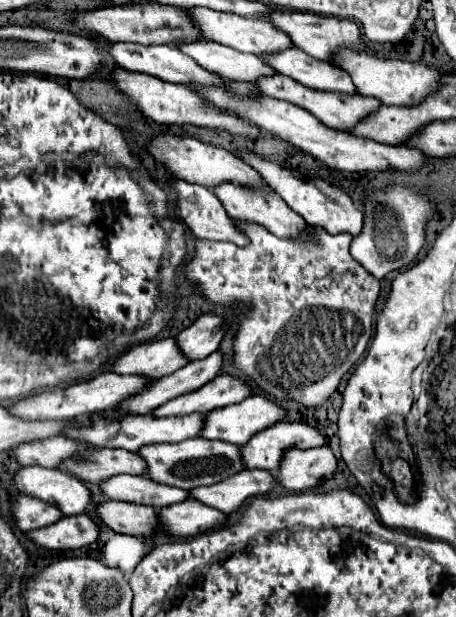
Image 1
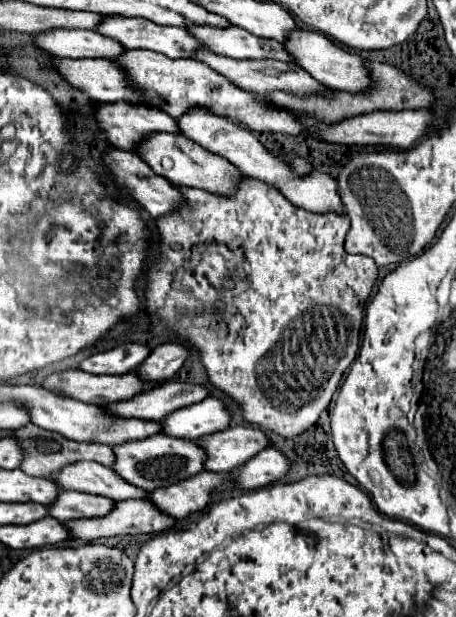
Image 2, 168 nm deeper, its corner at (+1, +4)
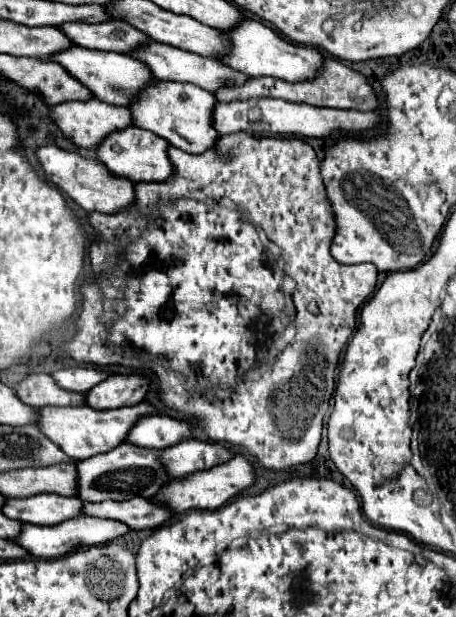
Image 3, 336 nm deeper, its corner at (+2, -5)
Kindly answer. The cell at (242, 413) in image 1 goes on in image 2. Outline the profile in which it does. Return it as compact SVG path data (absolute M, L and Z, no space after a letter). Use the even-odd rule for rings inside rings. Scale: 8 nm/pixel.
M205 397L199 403L179 409L163 419L163 429L167 429L169 437L195 441L203 435L217 433L229 427L229 411L215 397Z

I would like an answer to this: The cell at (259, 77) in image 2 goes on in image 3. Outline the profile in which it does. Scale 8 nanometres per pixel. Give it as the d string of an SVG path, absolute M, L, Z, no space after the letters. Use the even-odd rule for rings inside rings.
M152 42L150 46L144 46L142 50L136 50L136 52L130 52L130 56L146 62L152 70L152 76L158 78L158 80L170 80L170 82L190 82L190 84L196 84L208 92L218 92L220 88L224 86L242 86L250 80L248 74L232 68L232 66L226 66L222 64L220 60L214 60L214 58L204 58L204 56L198 56L198 54L190 54L186 50L178 50L174 46L166 46L166 44L158 44L158 42Z

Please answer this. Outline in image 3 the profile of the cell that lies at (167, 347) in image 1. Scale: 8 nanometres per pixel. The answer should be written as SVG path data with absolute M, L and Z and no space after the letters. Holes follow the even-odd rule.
M64 368L52 374L54 380L72 392L88 392L90 388L94 388L96 384L100 384L102 380L106 380L110 376L108 370L96 370L96 368Z

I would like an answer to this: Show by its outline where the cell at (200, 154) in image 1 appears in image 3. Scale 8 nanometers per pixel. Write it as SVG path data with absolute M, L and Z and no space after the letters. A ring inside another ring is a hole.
M98 98L90 102L64 102L52 106L52 118L60 126L60 130L76 142L78 148L86 148L86 150L96 150L104 142L104 138L108 138L112 132L134 126L130 110L122 106L110 106Z

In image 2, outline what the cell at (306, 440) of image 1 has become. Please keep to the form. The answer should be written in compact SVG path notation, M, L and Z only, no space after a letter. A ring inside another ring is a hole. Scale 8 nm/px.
M227 427L219 433L195 439L207 453L207 469L213 473L227 473L229 469L241 467L247 459L267 447L263 431L253 427Z

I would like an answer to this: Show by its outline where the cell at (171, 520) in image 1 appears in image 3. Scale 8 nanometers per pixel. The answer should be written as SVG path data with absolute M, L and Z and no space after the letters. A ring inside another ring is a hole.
M78 516L72 520L66 520L58 526L30 526L26 524L22 534L16 538L16 542L20 546L26 546L26 550L30 550L30 554L40 556L40 558L58 558L64 556L76 548L82 546L98 546L98 544L108 544L124 534L132 532L130 526L118 522L118 520L106 520L106 518L92 518L92 516Z

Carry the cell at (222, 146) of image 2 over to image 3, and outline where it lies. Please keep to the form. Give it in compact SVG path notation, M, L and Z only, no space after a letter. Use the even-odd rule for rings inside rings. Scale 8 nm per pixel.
M154 82L144 96L138 98L138 104L130 106L134 120L140 128L146 128L162 138L166 138L172 146L190 152L190 154L204 154L216 146L222 138L214 128L214 106L216 96L194 86L182 82Z

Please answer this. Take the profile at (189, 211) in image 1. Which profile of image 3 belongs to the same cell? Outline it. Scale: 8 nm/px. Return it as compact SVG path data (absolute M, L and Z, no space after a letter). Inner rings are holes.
M44 146L38 150L38 160L46 172L46 178L58 190L66 192L86 212L116 214L120 210L134 206L134 202L136 202L134 182L126 176L112 174L100 160L96 160L92 156L84 158L80 152L68 152L68 150L62 150L58 146Z

